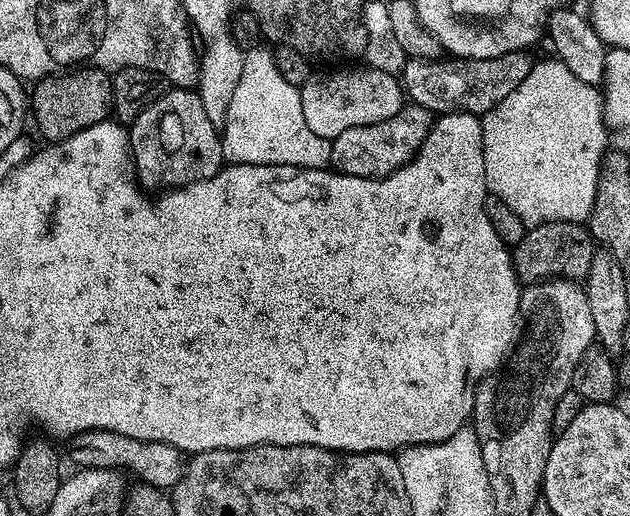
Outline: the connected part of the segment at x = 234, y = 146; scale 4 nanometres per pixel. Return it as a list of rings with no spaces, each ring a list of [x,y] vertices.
[[[269,48],[246,50],[241,80],[229,105],[227,122],[221,127],[223,155],[228,162],[241,165],[302,165],[309,169],[326,169],[331,165],[331,142],[326,141],[305,123],[301,95],[289,79],[281,75]]]

